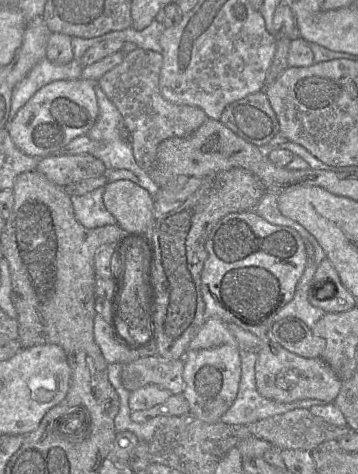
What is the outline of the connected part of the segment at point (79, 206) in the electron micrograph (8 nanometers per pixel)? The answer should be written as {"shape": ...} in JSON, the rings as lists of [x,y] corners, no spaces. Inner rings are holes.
{"shape":[[[105,186],[81,196],[71,197],[77,221],[88,229],[117,224],[116,218],[104,205]]]}

